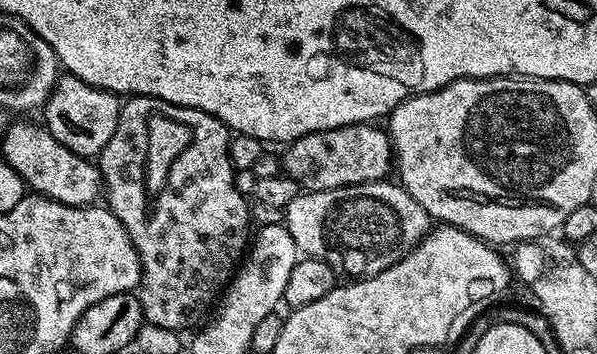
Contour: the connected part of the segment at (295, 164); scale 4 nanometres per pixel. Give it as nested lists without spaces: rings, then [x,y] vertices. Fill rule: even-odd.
[[[373,122],[353,123],[327,131],[308,133],[281,152],[280,167],[297,181],[303,192],[331,191],[361,183],[380,183],[395,166],[390,136]]]

